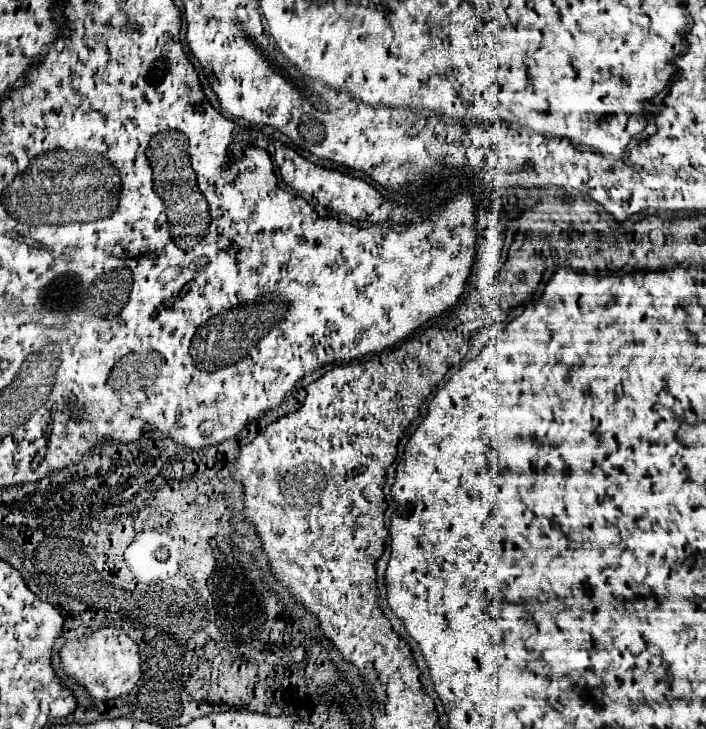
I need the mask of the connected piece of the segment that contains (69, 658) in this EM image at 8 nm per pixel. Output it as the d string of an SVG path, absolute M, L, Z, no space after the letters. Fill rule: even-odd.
M105 627L89 635L85 641L69 641L59 655L67 675L75 677L77 683L83 685L89 695L97 699L115 699L127 695L141 677L141 659L137 643L115 627Z

